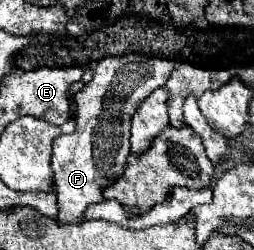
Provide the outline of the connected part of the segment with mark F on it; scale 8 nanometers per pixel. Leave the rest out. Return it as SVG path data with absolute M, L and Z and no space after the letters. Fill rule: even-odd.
M127 55L127 57L105 57L97 63L93 79L75 95L77 103L77 129L71 135L61 135L53 141L53 177L59 201L59 225L61 223L83 223L83 211L89 203L103 201L101 189L111 185L125 167L129 155L129 121L143 99L165 85L173 61L159 57ZM125 115L127 119L121 119Z

